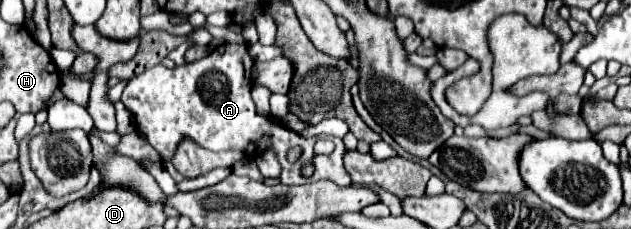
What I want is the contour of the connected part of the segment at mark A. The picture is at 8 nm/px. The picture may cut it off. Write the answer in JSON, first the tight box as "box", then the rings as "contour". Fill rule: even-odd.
{"box":[122,44,350,186],"contour":[[[224,44],[214,48],[208,56],[186,62],[182,66],[166,68],[162,64],[142,72],[140,76],[132,78],[122,92],[122,102],[132,112],[136,130],[142,132],[150,146],[160,154],[174,154],[178,148],[178,134],[180,140],[194,140],[206,150],[220,152],[220,150],[242,150],[246,152],[252,142],[256,142],[256,154],[264,150],[274,150],[278,160],[282,162],[282,184],[304,184],[314,180],[332,180],[338,186],[350,186],[350,174],[344,168],[344,154],[346,146],[342,138],[330,138],[336,148],[332,154],[314,154],[316,138],[300,138],[296,132],[288,130],[286,126],[274,124],[270,118],[260,116],[252,102],[252,78],[246,68],[246,62],[254,62],[248,44]],[[292,146],[300,146],[302,154],[296,162],[288,160],[288,150]],[[314,160],[316,172],[312,178],[304,178],[300,168],[304,162]]]}

